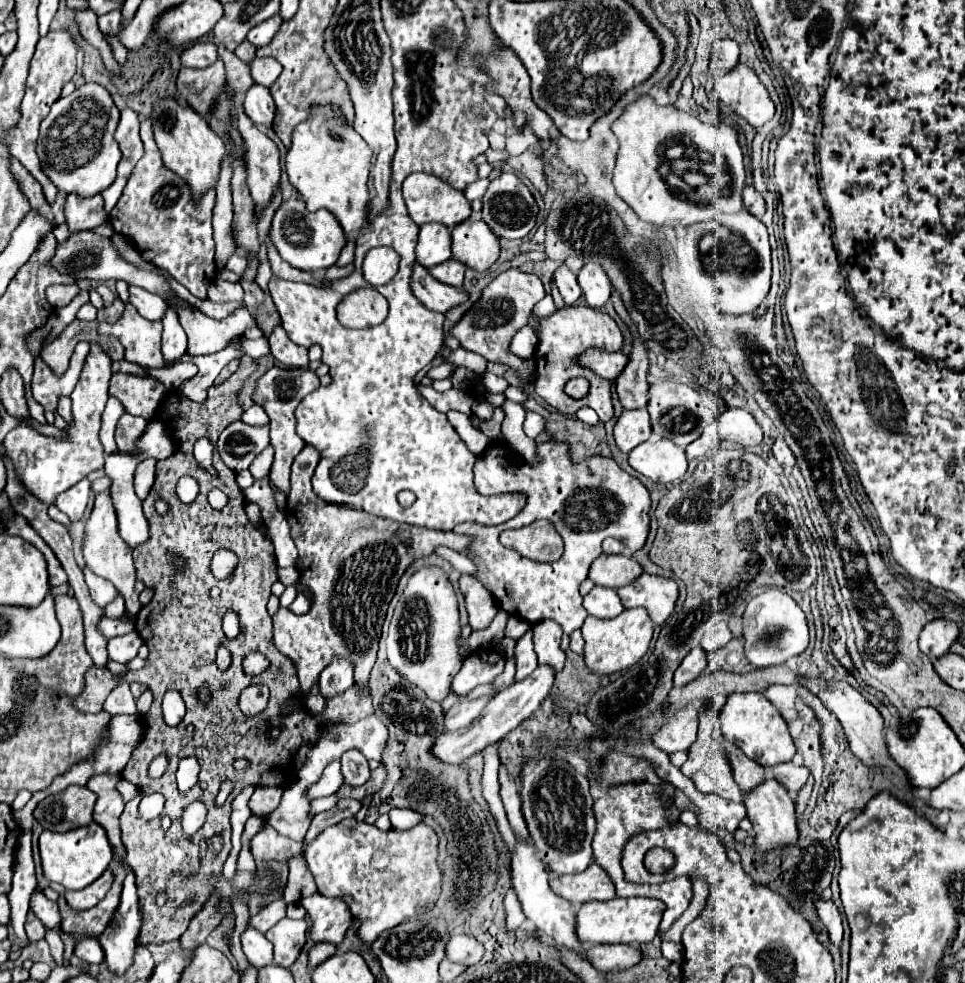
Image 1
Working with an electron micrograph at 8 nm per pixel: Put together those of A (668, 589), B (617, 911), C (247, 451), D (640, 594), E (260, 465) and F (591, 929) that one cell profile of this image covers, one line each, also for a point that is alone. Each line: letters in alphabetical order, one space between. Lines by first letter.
A D
B F
C
E

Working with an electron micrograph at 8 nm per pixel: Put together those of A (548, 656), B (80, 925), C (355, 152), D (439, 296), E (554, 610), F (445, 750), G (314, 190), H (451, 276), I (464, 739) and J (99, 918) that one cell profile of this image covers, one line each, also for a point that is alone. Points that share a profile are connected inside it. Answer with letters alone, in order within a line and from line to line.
A
B J
C G
D
E
F I
H

